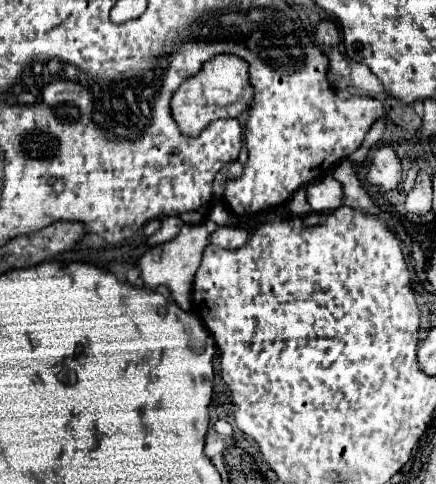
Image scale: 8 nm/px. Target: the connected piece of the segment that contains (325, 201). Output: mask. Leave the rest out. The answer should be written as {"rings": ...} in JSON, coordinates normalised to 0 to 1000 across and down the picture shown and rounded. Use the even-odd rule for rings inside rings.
{"rings":[[[745,364],[704,384],[704,409],[722,438],[764,438],[787,421],[787,388],[764,364]]]}

